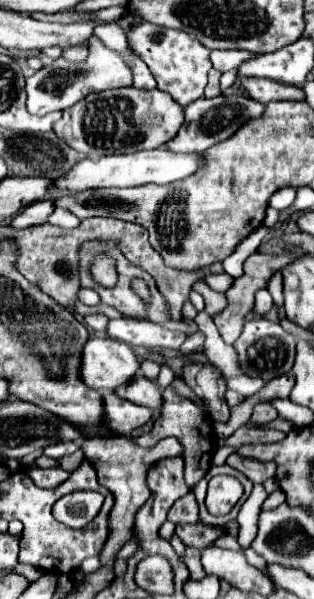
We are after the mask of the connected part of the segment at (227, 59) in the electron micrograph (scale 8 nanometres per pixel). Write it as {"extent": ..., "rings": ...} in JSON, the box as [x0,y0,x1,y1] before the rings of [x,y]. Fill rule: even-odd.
{"extent":[211,49,263,73],"rings":[[[227,49],[227,51],[211,51],[212,66],[225,73],[231,69],[237,69],[237,65],[241,65],[241,61],[249,61],[253,57],[261,57],[263,53],[251,53],[251,51],[241,51],[241,49]]]}

